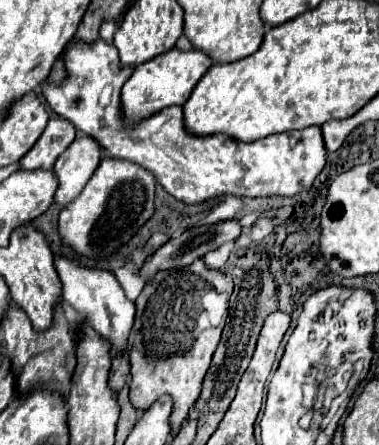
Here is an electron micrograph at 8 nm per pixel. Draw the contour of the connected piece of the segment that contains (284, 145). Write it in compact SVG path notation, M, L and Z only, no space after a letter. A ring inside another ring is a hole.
M97 40L93 44L71 44L65 52L65 66L69 78L55 86L49 82L43 82L43 94L49 102L49 106L63 118L67 118L73 126L83 130L85 134L95 136L111 156L125 158L141 168L149 170L157 182L177 200L185 204L201 204L211 198L219 196L237 196L237 198L259 198L259 196L297 196L305 190L309 190L319 176L319 172L325 166L325 142L321 136L319 126L309 126L303 130L289 130L283 134L271 134L267 138L255 140L255 142L239 142L225 134L215 136L191 136L183 128L183 108L181 106L169 106L163 108L163 112L157 112L155 116L143 120L141 124L135 124L135 128L127 128L119 114L119 94L125 80L131 76L133 68L121 66L117 49L113 44L105 44L103 40Z

